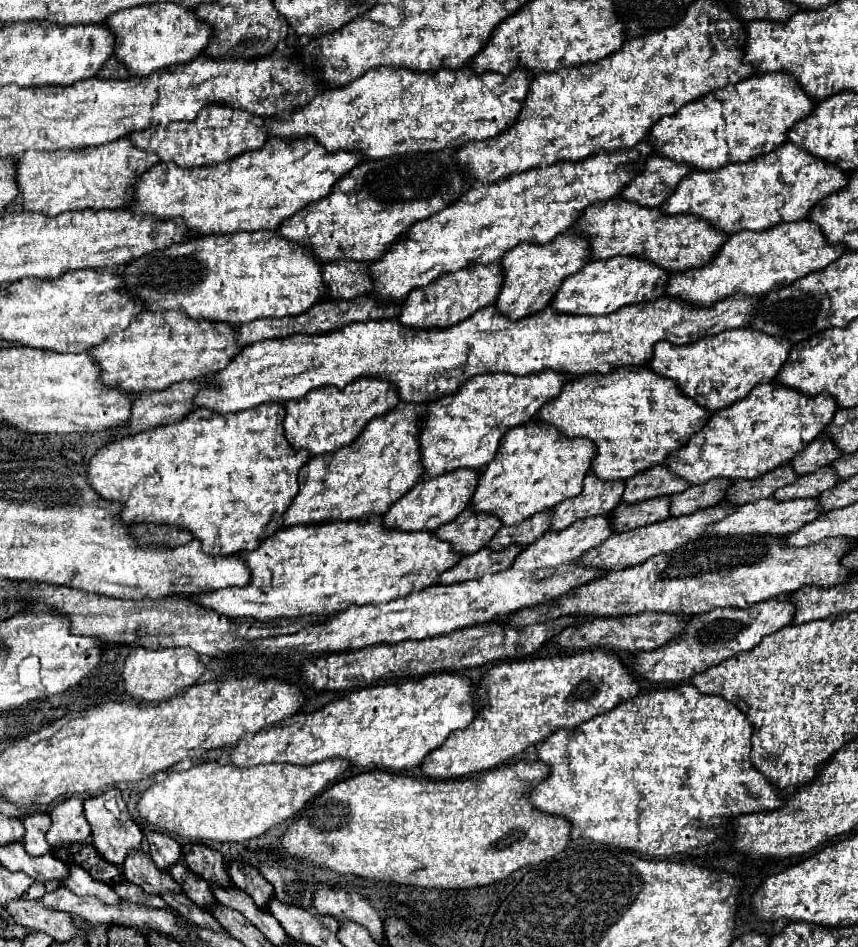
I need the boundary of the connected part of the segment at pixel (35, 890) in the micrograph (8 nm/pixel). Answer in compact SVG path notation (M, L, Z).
M52 880L52 882L34 882L30 888L28 888L28 892L24 894L24 898L26 900L30 900L30 898L42 898L46 892L52 892L52 890L56 890L56 888L60 888L60 882L56 880Z

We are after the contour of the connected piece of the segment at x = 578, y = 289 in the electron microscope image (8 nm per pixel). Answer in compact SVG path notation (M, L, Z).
M614 256L608 260L592 260L580 272L568 276L552 300L552 308L564 314L610 314L628 304L648 302L664 296L668 272L640 256Z

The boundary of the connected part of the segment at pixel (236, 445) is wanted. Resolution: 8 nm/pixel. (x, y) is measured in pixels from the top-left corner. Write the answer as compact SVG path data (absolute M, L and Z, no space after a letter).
M266 402L260 404L252 410L244 410L244 412L236 412L236 414L218 414L212 412L208 408L198 408L196 412L192 412L192 416L186 416L184 420L176 422L176 424L168 424L168 426L158 426L152 430L144 430L136 436L126 436L122 440L116 440L104 448L100 448L100 452L90 460L88 466L88 480L92 484L92 488L104 496L106 500L114 500L114 502L122 502L124 504L124 512L122 512L122 520L126 524L134 524L134 522L154 522L154 524L170 524L170 526L184 526L192 532L194 538L198 538L202 542L202 550L206 554L238 554L238 552L250 552L256 550L266 538L266 528L268 524L276 518L276 530L280 530L282 526L282 514L288 510L288 506L292 504L292 500L296 498L298 492L298 470L310 460L310 452L304 450L294 450L282 430L282 422L284 422L286 410L284 404L278 402Z

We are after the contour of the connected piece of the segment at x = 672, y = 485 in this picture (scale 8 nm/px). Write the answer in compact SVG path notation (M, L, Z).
M654 466L648 472L636 474L626 480L624 500L626 502L638 502L638 500L650 500L658 496L672 496L678 492L684 492L690 484L672 474L666 466Z

